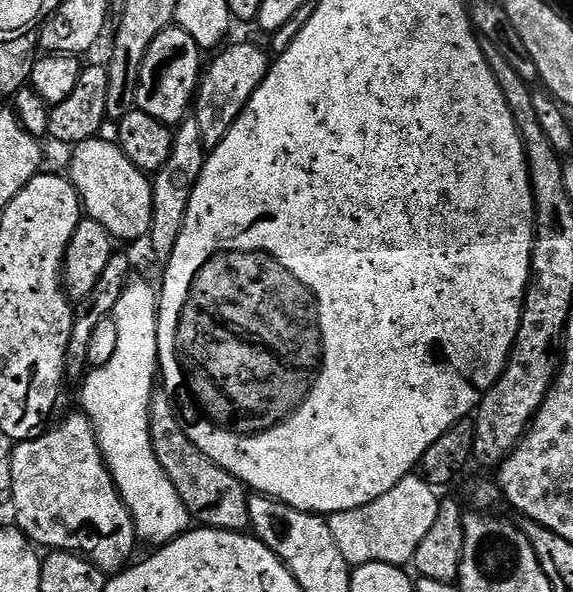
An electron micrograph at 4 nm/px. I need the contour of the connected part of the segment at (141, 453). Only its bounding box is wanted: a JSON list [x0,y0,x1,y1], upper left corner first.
[81,281,192,544]

